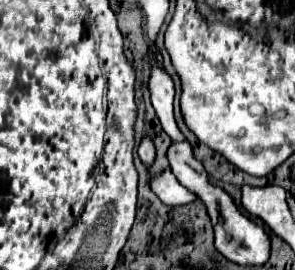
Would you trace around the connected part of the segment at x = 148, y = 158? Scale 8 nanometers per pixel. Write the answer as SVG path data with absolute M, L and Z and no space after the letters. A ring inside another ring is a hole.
M145 136L145 138L141 140L139 158L141 158L141 162L143 162L147 168L149 168L149 166L153 164L153 160L155 160L155 146L153 146L153 142L151 142L149 136Z

